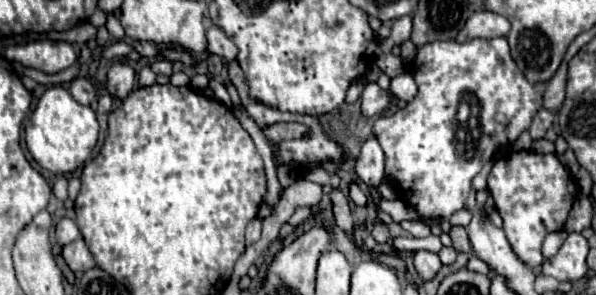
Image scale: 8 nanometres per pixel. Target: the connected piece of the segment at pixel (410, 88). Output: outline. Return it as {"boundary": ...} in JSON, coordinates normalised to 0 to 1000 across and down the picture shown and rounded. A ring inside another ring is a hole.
{"boundary":[[[671,251],[654,271],[654,312],[678,346],[688,346],[698,325],[698,305],[701,305],[698,278],[691,271],[688,251]]]}

